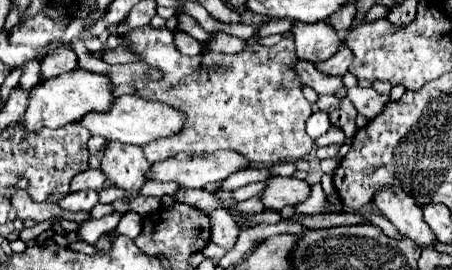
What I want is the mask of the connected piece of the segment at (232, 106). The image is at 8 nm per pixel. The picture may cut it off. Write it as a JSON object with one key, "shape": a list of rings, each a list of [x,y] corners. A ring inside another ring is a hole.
{"shape":[[[145,26],[137,32],[127,34],[135,42],[133,48],[129,48],[133,54],[141,58],[141,62],[157,66],[165,78],[161,82],[135,82],[137,96],[149,98],[149,100],[161,100],[169,106],[177,106],[177,110],[183,110],[187,114],[187,130],[181,130],[175,134],[175,138],[167,138],[163,142],[149,142],[145,146],[147,160],[151,164],[173,158],[179,152],[217,152],[217,150],[233,150],[245,156],[249,162],[295,162],[299,158],[305,158],[311,152],[313,140],[305,132],[305,122],[311,116],[311,104],[305,100],[301,92],[301,82],[293,74],[293,66],[297,62],[293,38],[283,38],[275,46],[261,46],[253,44],[247,46],[241,54],[223,54],[223,52],[201,52],[195,58],[183,56],[173,40],[173,32],[167,28],[151,28]]]}

